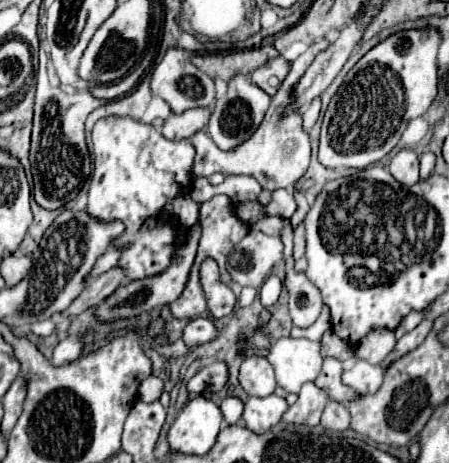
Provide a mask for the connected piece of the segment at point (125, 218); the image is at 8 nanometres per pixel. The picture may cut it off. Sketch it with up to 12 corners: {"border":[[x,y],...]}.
{"border":[[99,119],[89,215],[121,219],[129,281],[161,273],[185,231],[191,139]]}

